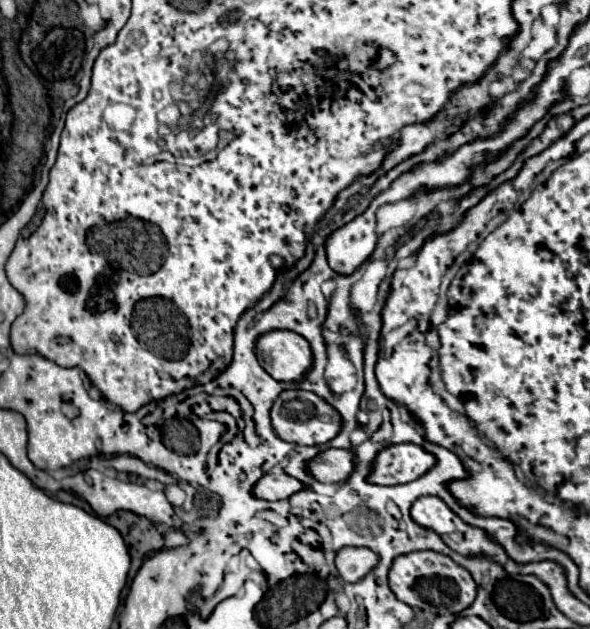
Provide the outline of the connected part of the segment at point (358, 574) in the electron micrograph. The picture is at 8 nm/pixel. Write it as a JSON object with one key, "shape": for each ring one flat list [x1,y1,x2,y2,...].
{"shape":[[342,548,336,554,336,568,344,582,360,582,380,562,380,556,370,548]]}

